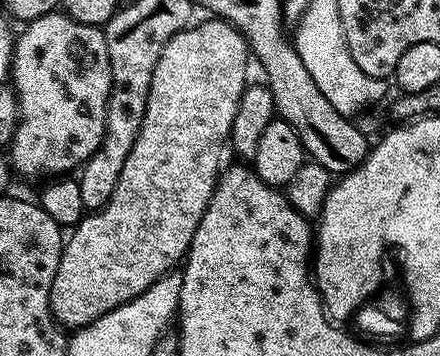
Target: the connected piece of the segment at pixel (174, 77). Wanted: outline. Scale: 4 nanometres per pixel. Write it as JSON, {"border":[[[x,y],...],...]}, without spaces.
{"border":[[[209,17],[206,20],[206,23],[194,22],[185,30],[175,33],[175,37],[171,37],[171,41],[167,41],[167,45],[159,57],[159,65],[155,65],[155,73],[151,73],[151,93],[147,93],[147,113],[143,117],[143,129],[139,133],[139,137],[135,137],[135,145],[131,148],[131,153],[123,165],[123,173],[119,173],[119,185],[115,185],[115,193],[111,193],[111,201],[107,201],[107,205],[103,205],[101,211],[86,214],[81,222],[72,228],[70,235],[73,236],[70,239],[68,236],[64,240],[59,269],[55,273],[55,281],[51,285],[51,313],[62,328],[76,329],[91,325],[96,319],[103,317],[103,313],[111,313],[111,309],[139,297],[139,293],[143,293],[147,289],[151,289],[151,285],[155,285],[155,281],[159,281],[159,277],[170,274],[176,268],[173,266],[176,263],[178,266],[189,254],[189,246],[195,237],[195,229],[199,229],[199,221],[211,201],[213,190],[217,188],[219,172],[223,167],[221,150],[226,150],[229,142],[231,121],[235,121],[235,109],[247,86],[245,70],[248,69],[249,63],[251,64],[249,46],[245,44],[245,39],[236,27],[232,27],[224,19],[216,17]]]}

